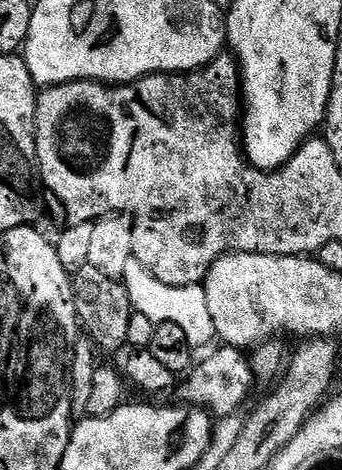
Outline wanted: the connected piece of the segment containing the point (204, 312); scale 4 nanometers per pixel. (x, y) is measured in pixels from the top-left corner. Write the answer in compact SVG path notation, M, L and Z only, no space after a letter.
M133 257L129 264L125 264L125 272L121 279L124 288L129 292L129 300L133 307L134 313L149 316L149 320L154 322L172 322L185 331L185 336L193 348L207 346L212 341L216 341L217 335L213 328L213 316L209 316L209 303L205 300L205 292L202 285L198 286L170 286L161 284L157 276L145 268Z

